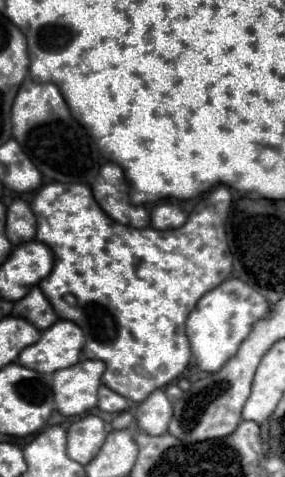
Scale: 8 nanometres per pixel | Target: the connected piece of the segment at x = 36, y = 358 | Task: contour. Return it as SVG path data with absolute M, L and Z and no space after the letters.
M57 320L41 334L41 340L21 350L17 362L37 372L55 372L79 362L85 344L83 330L71 320Z

